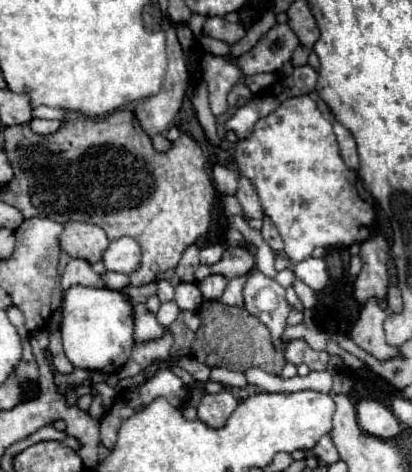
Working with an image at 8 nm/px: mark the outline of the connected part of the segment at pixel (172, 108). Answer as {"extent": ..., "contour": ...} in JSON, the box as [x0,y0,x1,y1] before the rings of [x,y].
{"extent":[134,29,188,137],"contour":[[[168,29],[166,37],[168,37],[168,71],[164,85],[156,95],[142,99],[134,111],[142,129],[150,137],[164,133],[168,129],[168,125],[172,123],[172,119],[178,115],[182,107],[188,87],[186,63],[174,29]]]}

